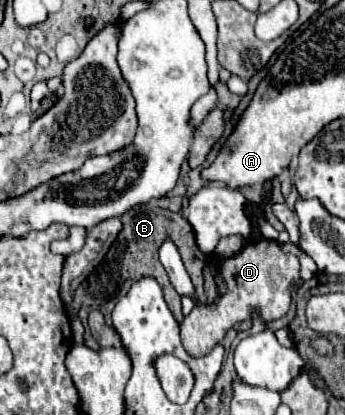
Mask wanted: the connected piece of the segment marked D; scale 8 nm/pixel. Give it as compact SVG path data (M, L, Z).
M263 239L225 259L221 265L221 275L227 283L227 293L219 297L217 305L213 307L193 307L193 311L181 323L181 341L191 355L209 353L235 323L253 321L253 313L259 313L259 319L263 321L283 317L291 305L291 291L299 281L299 259L291 253L283 253L275 241Z

